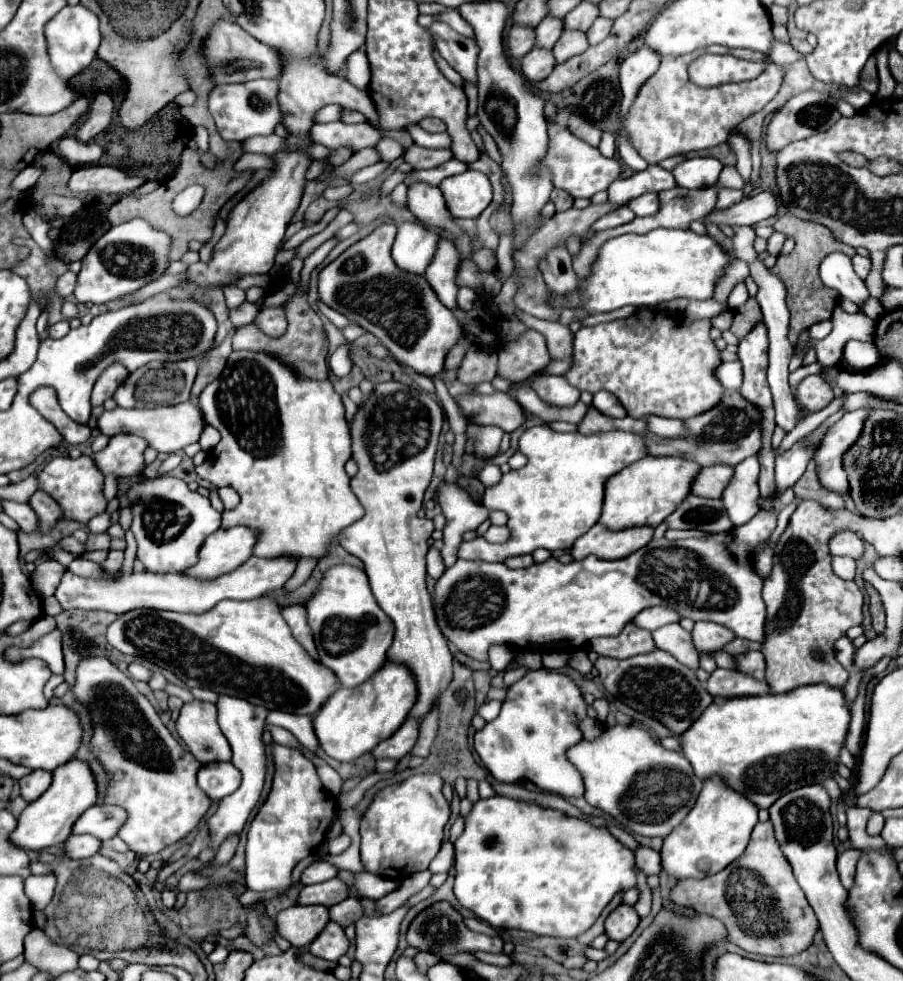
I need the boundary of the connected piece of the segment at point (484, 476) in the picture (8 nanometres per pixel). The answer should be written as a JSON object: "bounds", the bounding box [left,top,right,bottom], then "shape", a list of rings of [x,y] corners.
{"bounds":[478,463,502,487],"shape":[[[486,463],[486,467],[480,471],[480,475],[478,475],[478,479],[480,479],[480,483],[484,485],[484,487],[492,487],[492,485],[496,485],[498,481],[500,481],[500,477],[502,477],[502,473],[500,473],[500,469],[498,469],[498,465],[494,465],[494,463]]]}

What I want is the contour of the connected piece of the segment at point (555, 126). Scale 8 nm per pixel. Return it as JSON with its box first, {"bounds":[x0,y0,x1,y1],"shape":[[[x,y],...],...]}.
{"bounds":[542,117,622,199],"shape":[[[546,117],[546,121],[548,121],[548,151],[542,165],[552,175],[554,189],[562,189],[574,199],[576,197],[590,199],[594,193],[606,191],[608,185],[620,177],[622,167],[614,157],[606,159],[596,147],[578,139],[574,133],[570,133],[566,123],[560,123],[558,117]]]}

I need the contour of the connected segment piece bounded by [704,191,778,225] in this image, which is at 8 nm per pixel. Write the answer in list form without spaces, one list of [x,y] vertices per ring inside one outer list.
[[[760,191],[760,193],[754,193],[746,199],[742,199],[732,209],[726,209],[726,213],[712,211],[708,217],[704,217],[704,221],[710,221],[714,225],[720,225],[720,223],[724,223],[724,225],[754,225],[762,219],[774,217],[776,211],[778,211],[776,197],[768,191]]]

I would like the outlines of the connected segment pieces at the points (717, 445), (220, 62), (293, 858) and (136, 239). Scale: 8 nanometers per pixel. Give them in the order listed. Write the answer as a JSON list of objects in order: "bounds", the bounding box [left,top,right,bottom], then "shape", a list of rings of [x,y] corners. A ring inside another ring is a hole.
[{"bounds":[648,389,762,467],"shape":[[[730,389],[728,393],[724,393],[722,401],[710,411],[690,417],[686,425],[694,433],[692,437],[676,439],[676,441],[660,441],[658,437],[654,437],[652,441],[648,441],[648,453],[686,457],[696,463],[724,463],[724,465],[728,463],[730,467],[736,467],[746,457],[756,455],[762,447],[760,409],[756,409],[756,405],[746,401],[736,389]]]},{"bounds":[204,21,282,83],"shape":[[[218,21],[206,43],[204,43],[204,55],[206,55],[206,63],[212,71],[212,79],[216,83],[242,83],[242,81],[250,81],[250,79],[278,79],[282,73],[282,61],[280,55],[276,53],[276,49],[272,49],[270,45],[264,45],[262,41],[256,41],[252,35],[248,37],[248,33],[244,29],[240,29],[234,23],[228,21]]]},{"bounds":[246,745,334,895],"shape":[[[274,745],[274,783],[270,789],[270,795],[266,803],[260,807],[258,815],[254,817],[250,831],[248,831],[248,843],[246,843],[246,885],[252,891],[264,893],[264,891],[280,891],[286,895],[292,887],[292,869],[296,867],[298,861],[308,857],[318,849],[318,845],[324,841],[324,831],[330,825],[330,819],[334,815],[334,799],[328,795],[320,783],[320,777],[316,773],[316,767],[312,761],[308,761],[300,751],[284,747],[284,745]]]},{"bounds":[74,219,170,303],"shape":[[[132,219],[120,225],[114,225],[82,259],[82,271],[78,273],[78,283],[74,297],[78,303],[108,303],[120,299],[128,293],[134,293],[166,273],[170,235],[160,229],[154,229],[144,219]]]}]

